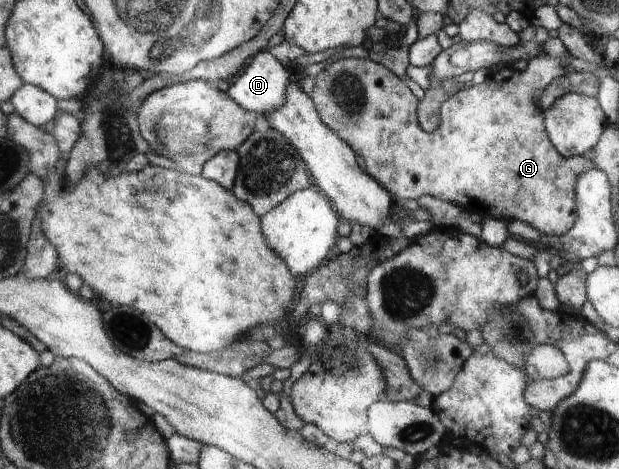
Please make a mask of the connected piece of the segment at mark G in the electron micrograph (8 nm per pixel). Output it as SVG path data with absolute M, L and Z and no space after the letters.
M556 33L548 37L546 42L543 42L542 48L543 53L533 56L529 61L526 70L518 71L513 69L510 65L503 66L501 69L486 76L484 82L481 82L476 86L470 86L462 91L458 91L451 97L448 97L442 104L441 124L431 133L422 130L422 127L419 125L417 119L417 104L419 103L419 100L414 96L412 90L406 85L404 80L390 69L387 69L384 65L372 61L370 58L343 58L328 65L325 70L322 70L322 72L317 74L316 84L309 97L313 100L322 122L328 126L332 132L335 132L338 138L341 138L345 143L348 143L358 156L362 156L364 166L366 166L366 172L371 177L374 177L389 192L392 196L393 202L401 202L406 199L418 199L422 195L430 195L437 199L456 203L469 212L479 210L480 212L487 214L490 217L496 217L497 219L518 219L529 226L535 227L540 233L560 237L572 228L572 225L577 219L575 207L575 184L579 174L585 173L585 170L596 166L592 161L587 160L583 156L563 157L550 142L543 123L544 110L537 105L537 96L554 79L557 77L563 77L567 74L572 57L568 52L568 49L564 46L564 43L561 41L561 38L557 36Z

